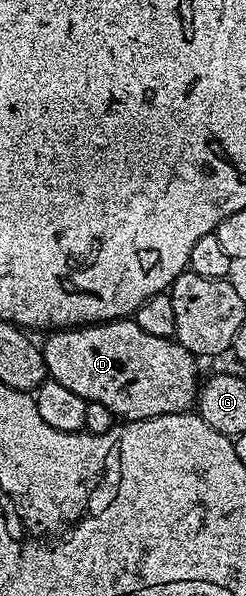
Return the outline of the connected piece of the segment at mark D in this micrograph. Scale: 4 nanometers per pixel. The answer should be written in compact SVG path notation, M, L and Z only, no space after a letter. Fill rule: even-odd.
M135 318L112 319L108 323L90 323L87 327L65 327L63 329L53 330L49 335L52 336L45 343L42 343L44 364L48 370L48 378L58 381L58 385L63 385L66 389L78 393L78 397L82 397L89 404L101 403L102 405L106 405L106 409L110 409L116 414L117 420L131 421L133 419L149 419L150 417L158 417L159 415L173 415L179 411L187 412L198 398L198 388L202 379L201 376L196 376L197 356L190 354L184 346L176 342L175 338L163 339L162 337L153 337L152 334L138 329Z

